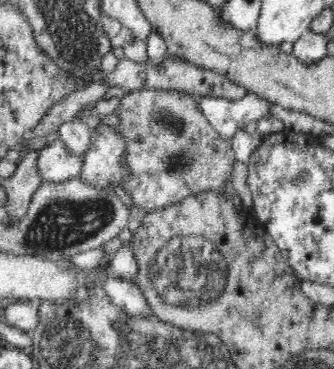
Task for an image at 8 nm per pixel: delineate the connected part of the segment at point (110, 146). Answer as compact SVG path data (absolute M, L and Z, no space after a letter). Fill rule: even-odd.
M101 121L95 129L90 131L90 149L84 153L82 159L82 171L80 180L88 182L98 188L112 189L112 182L116 181L121 187L129 178L129 171L126 170L125 162L122 162L122 155L125 152L125 141L121 135L115 135L115 131L104 125Z

